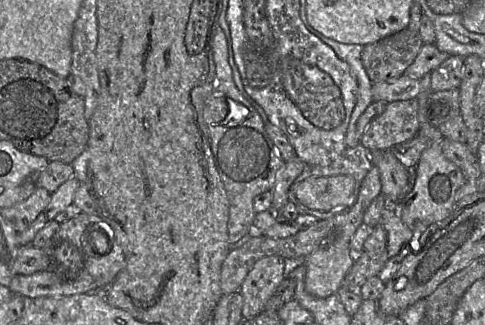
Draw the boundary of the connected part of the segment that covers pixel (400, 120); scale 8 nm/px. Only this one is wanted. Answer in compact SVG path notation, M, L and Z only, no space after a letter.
M416 100L393 101L366 128L360 145L369 153L387 151L412 140L418 133L418 104Z

